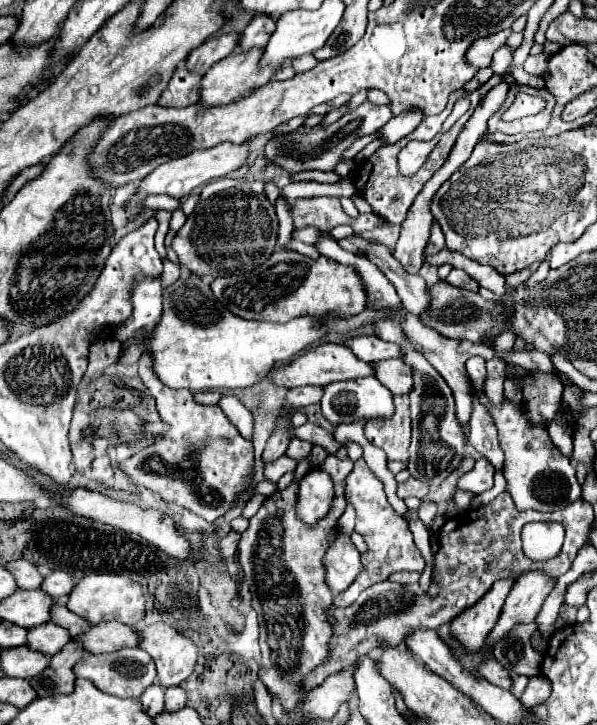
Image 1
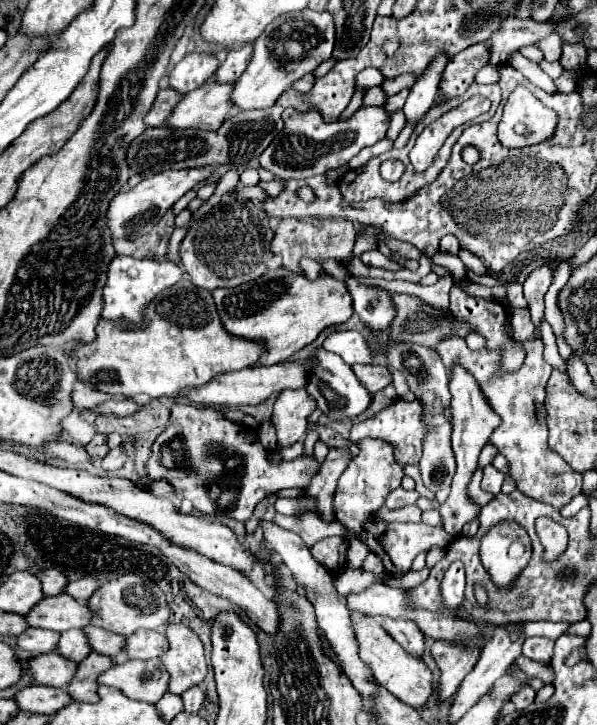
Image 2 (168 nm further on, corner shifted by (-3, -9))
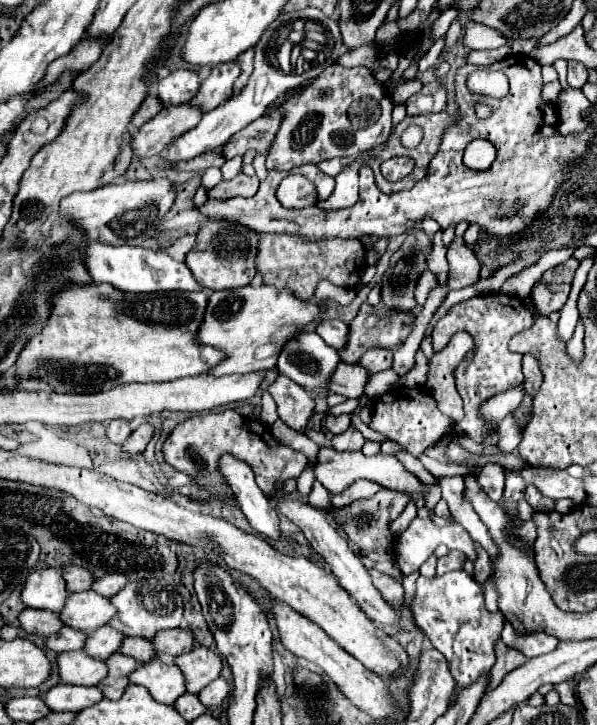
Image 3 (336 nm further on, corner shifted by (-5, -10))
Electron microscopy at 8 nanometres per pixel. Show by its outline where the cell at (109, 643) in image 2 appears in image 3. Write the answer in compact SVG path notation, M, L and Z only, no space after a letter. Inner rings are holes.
M127 638L123 642L121 652L127 654L127 656L137 658L139 662L149 662L149 660L157 658L157 652L153 648L153 642L147 640L147 638Z

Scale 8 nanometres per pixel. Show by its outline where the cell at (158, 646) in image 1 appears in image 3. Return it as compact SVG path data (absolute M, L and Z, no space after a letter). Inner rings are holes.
M197 644L189 654L177 656L175 664L187 676L187 692L195 692L195 694L199 694L209 682L213 682L223 668L221 658L213 650L201 644Z

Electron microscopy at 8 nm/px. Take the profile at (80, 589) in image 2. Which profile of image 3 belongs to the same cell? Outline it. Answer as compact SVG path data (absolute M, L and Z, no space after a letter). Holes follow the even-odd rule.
M107 574L103 578L97 578L95 580L95 592L103 594L103 596L115 596L121 588L125 588L127 584L127 576L125 574Z

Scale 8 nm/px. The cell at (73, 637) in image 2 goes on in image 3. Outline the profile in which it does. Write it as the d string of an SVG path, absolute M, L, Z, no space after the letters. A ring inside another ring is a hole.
M111 626L97 628L95 632L87 634L85 652L91 652L91 656L95 656L97 660L107 660L109 656L113 656L115 652L121 650L123 640L125 640L125 634Z

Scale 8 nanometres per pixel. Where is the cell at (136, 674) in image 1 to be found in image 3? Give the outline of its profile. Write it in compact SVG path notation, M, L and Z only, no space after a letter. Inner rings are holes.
M159 658L139 666L135 674L131 674L131 682L145 686L161 704L175 704L175 700L187 692L183 672L175 664L165 664Z

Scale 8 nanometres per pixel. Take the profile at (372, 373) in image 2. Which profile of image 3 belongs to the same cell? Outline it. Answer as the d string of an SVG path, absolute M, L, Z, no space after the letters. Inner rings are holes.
M339 362L327 384L327 390L349 398L359 398L363 394L365 382L367 382L367 372L363 372L363 368L359 368L357 364Z

